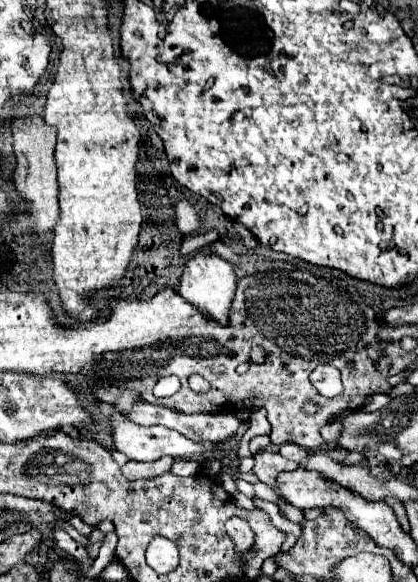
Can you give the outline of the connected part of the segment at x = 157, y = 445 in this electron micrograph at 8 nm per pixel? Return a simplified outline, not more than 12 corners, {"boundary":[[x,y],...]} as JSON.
{"boundary":[[100,404],[116,450],[130,460],[188,458],[204,444],[164,426],[138,426]]}

